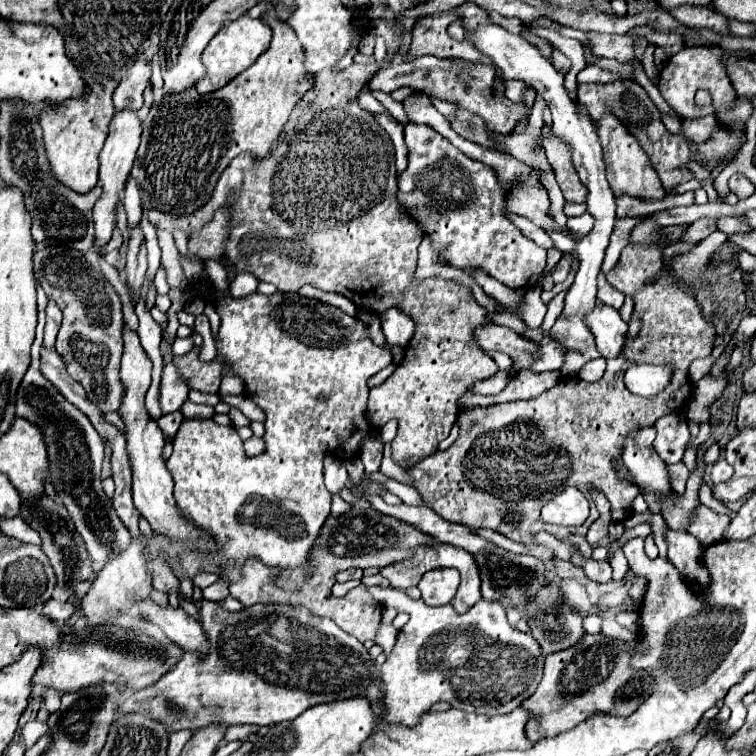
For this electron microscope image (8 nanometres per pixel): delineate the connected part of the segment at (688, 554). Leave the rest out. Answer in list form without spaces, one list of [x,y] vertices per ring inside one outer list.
[[[670,529],[666,533],[666,541],[668,541],[668,559],[676,565],[682,579],[698,587],[708,585],[708,569],[704,569],[702,545],[698,543],[698,539],[690,533]]]

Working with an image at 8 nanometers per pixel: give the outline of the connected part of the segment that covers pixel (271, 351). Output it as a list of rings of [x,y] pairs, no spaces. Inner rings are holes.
[[[228,265],[224,267],[228,273],[226,291],[218,291],[214,283],[204,281],[190,283],[188,287],[188,291],[192,293],[196,289],[198,297],[208,297],[210,293],[212,307],[220,315],[222,323],[216,335],[216,359],[200,361],[200,347],[194,347],[186,355],[174,355],[172,363],[176,365],[178,373],[184,375],[184,381],[188,381],[190,389],[202,393],[218,393],[222,373],[226,369],[238,375],[244,383],[244,395],[252,399],[266,415],[266,433],[262,437],[266,451],[256,457],[242,459],[246,457],[242,449],[242,439],[234,429],[216,425],[212,419],[182,421],[178,429],[180,433],[176,433],[172,441],[174,451],[166,461],[166,467],[174,477],[174,497],[178,509],[182,511],[182,515],[188,517],[188,521],[192,521],[208,537],[212,537],[212,541],[216,541],[218,545],[218,551],[224,555],[222,579],[228,579],[230,585],[232,581],[240,581],[240,565],[244,565],[248,557],[256,557],[268,567],[280,571],[272,581],[276,587],[296,593],[296,589],[304,585],[308,569],[312,569],[312,565],[308,565],[308,553],[312,551],[320,529],[330,515],[332,495],[324,487],[324,457],[336,455],[344,461],[358,457],[364,443],[376,437],[378,431],[372,425],[366,409],[368,379],[392,363],[392,353],[370,341],[368,325],[364,321],[346,315],[338,307],[298,297],[296,293],[250,293],[240,299],[232,297],[230,283],[234,281],[236,273],[232,273]],[[172,457],[180,457],[182,463],[178,463],[178,467],[176,463],[172,465]]]

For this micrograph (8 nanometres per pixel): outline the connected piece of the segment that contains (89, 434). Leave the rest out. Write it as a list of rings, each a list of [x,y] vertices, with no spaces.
[[[44,311],[38,312],[34,345],[32,345],[32,363],[26,375],[22,377],[16,393],[16,403],[14,403],[16,417],[24,417],[32,425],[42,429],[46,451],[48,451],[48,463],[50,463],[50,483],[54,485],[58,497],[68,509],[76,525],[76,531],[82,535],[92,561],[108,563],[112,557],[116,557],[120,551],[124,551],[130,545],[132,537],[128,527],[116,517],[112,499],[102,489],[100,469],[104,457],[104,439],[96,433],[88,417],[76,405],[72,405],[40,373],[40,347],[44,337],[45,318]]]

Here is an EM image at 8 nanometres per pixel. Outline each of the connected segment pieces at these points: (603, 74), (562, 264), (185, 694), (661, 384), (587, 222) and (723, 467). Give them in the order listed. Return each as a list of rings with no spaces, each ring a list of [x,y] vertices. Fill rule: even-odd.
[[[588,65],[586,69],[582,69],[578,75],[576,75],[578,83],[610,83],[610,81],[616,81],[616,79],[622,79],[618,73],[610,73],[610,71],[604,71],[600,67],[594,67],[594,65]]]
[[[562,255],[562,259],[558,261],[556,269],[552,271],[552,277],[554,277],[554,283],[562,283],[572,271],[572,255]]]
[[[202,599],[198,603],[202,613],[202,627],[210,639],[210,653],[204,659],[196,659],[194,653],[182,655],[182,659],[172,667],[156,685],[132,693],[120,707],[120,715],[146,713],[154,721],[162,721],[168,733],[180,729],[200,729],[214,721],[228,725],[272,725],[282,721],[292,721],[308,707],[318,703],[330,703],[354,695],[366,697],[376,715],[382,707],[382,679],[378,677],[374,659],[368,657],[366,647],[346,631],[342,631],[332,619],[316,617],[304,607],[292,605],[252,605],[242,611],[228,611],[218,601]]]
[[[630,363],[630,367],[624,373],[624,383],[626,389],[642,395],[642,397],[652,397],[666,389],[672,379],[672,363]]]
[[[584,213],[579,217],[568,218],[566,226],[572,233],[576,235],[575,241],[580,241],[585,235],[587,235],[593,228],[595,219],[589,214]]]
[[[718,459],[718,461],[714,463],[712,471],[710,471],[710,479],[712,479],[714,485],[718,485],[718,483],[722,483],[722,481],[728,481],[728,479],[732,477],[732,473],[734,473],[734,469],[732,469],[724,459]]]

